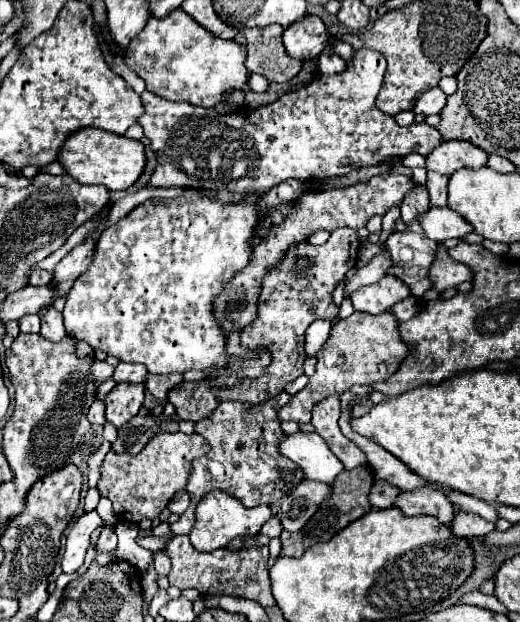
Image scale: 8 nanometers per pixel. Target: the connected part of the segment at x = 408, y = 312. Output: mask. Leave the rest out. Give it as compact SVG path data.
M412 296L398 302L394 308L392 308L392 314L396 316L398 322L405 322L410 318L414 317L420 310L422 302L420 299Z

